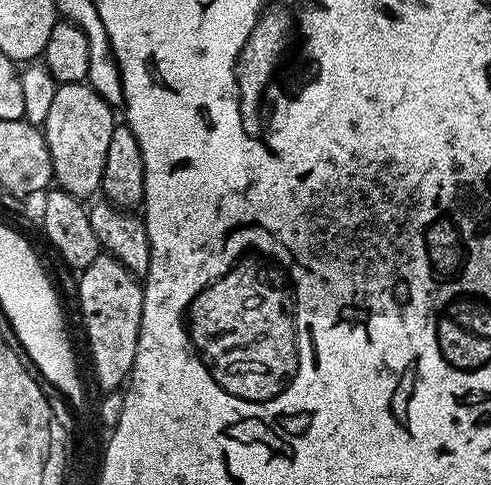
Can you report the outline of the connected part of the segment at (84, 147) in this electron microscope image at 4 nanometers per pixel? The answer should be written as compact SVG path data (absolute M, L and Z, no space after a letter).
M88 82L60 84L43 126L56 186L78 197L100 192L103 161L107 161L107 144L115 126L108 101L89 86Z

